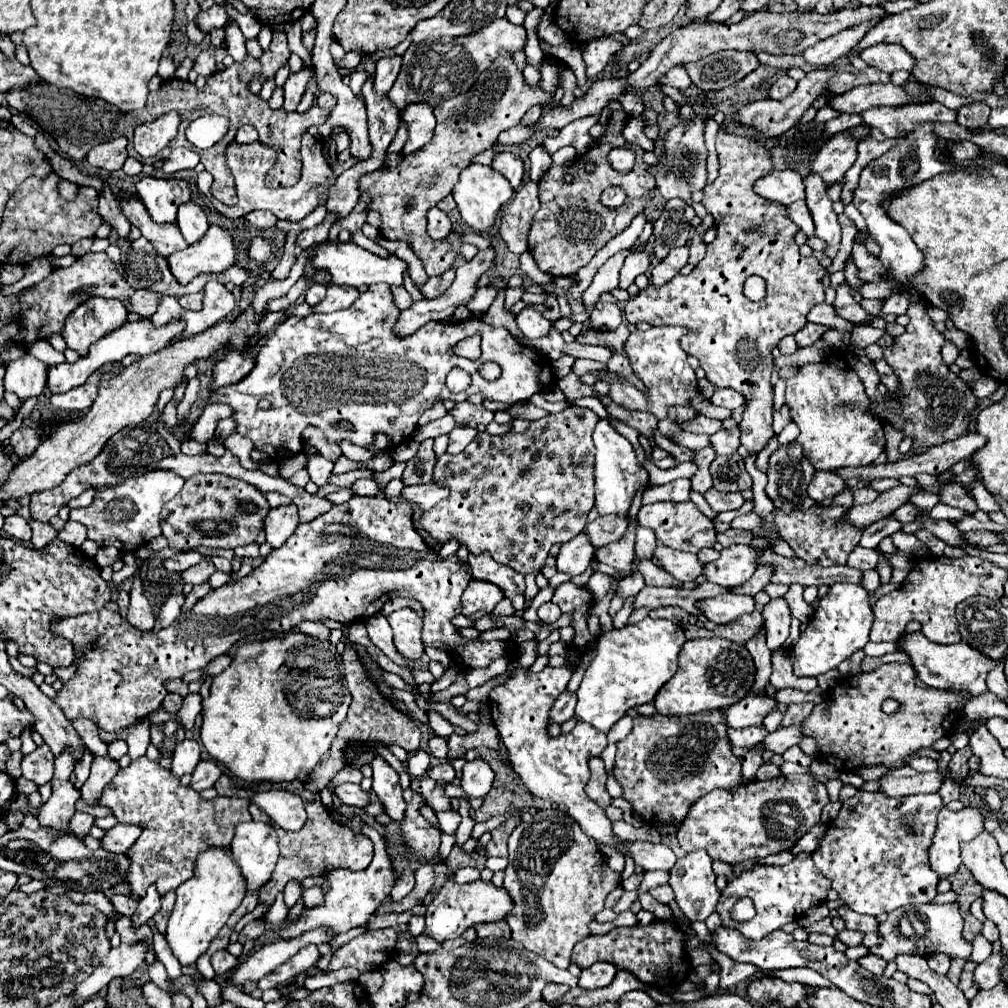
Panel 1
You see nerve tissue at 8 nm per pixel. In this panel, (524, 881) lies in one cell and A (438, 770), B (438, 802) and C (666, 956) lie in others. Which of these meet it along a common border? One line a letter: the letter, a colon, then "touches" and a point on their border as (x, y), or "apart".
A: apart
B: apart
C: touches (575, 945)

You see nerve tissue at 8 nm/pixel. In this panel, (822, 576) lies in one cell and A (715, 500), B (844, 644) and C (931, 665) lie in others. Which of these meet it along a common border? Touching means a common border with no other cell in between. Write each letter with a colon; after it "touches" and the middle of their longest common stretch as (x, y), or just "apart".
A: apart
B: touches (846, 582)
C: apart

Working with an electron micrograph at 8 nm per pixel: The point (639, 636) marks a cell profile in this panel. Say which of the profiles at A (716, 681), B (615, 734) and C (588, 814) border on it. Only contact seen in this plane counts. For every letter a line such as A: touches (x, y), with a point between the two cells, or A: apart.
A: touches (675, 671)
B: touches (615, 723)
C: touches (592, 726)

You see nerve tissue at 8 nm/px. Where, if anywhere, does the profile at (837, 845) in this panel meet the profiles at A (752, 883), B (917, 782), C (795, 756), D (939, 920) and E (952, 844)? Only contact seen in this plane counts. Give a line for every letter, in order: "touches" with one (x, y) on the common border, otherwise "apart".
A: touches (819, 870)
B: touches (906, 795)
C: apart
D: touches (909, 905)
E: touches (931, 843)

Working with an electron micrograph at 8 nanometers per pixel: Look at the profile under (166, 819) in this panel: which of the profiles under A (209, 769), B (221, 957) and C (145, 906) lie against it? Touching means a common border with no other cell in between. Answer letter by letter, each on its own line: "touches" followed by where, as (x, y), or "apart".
A: touches (193, 789)
B: apart
C: touches (155, 888)

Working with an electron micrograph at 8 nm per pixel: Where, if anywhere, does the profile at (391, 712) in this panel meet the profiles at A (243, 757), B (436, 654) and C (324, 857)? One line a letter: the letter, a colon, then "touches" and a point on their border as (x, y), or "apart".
A: touches (349, 705)
B: apart
C: touches (311, 790)

